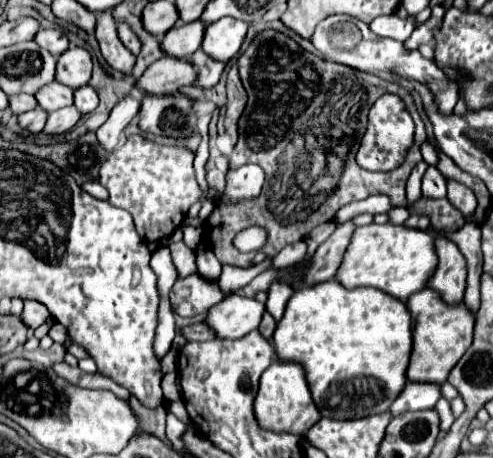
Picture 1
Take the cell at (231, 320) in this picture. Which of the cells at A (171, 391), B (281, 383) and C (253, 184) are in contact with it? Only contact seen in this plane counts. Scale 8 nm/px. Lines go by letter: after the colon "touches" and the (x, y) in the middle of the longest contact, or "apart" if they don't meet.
A: apart
B: apart
C: apart

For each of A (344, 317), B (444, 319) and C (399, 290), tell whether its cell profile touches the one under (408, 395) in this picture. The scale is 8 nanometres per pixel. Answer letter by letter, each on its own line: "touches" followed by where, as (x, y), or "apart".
A: touches (396, 397)
B: touches (424, 383)
C: apart

